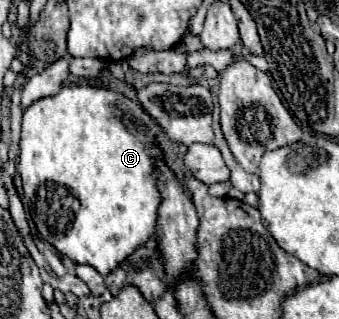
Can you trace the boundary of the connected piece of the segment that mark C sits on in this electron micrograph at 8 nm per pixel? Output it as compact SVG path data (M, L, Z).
M90 85L62 87L58 95L42 97L24 109L18 173L38 235L70 261L88 263L100 275L116 269L156 229L156 209L160 205L152 157L156 135L156 121L140 105L124 99L118 91Z

